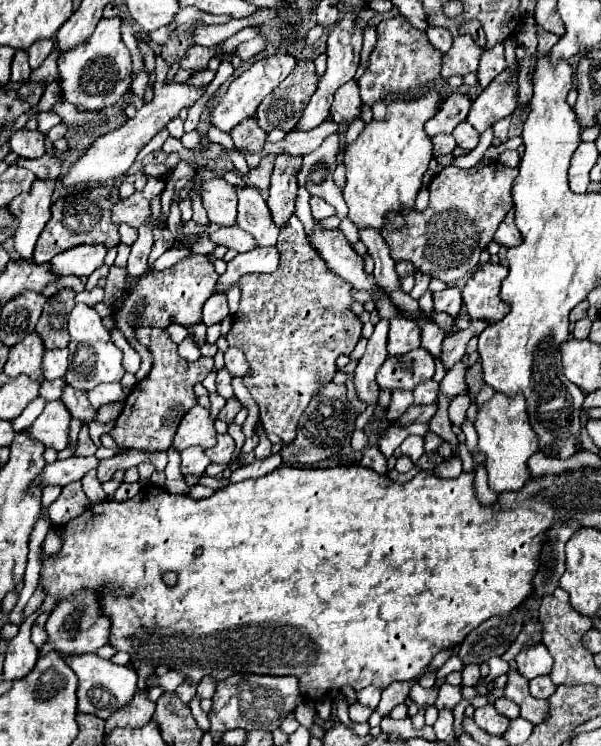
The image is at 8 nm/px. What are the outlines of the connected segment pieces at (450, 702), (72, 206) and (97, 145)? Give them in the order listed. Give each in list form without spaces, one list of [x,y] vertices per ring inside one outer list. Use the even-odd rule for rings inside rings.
[[[440,686],[440,690],[438,690],[438,698],[436,698],[436,702],[434,702],[434,706],[438,708],[438,710],[442,710],[442,708],[454,708],[460,700],[462,700],[462,694],[460,694],[460,686]]]
[[[94,186],[84,192],[76,190],[64,198],[58,198],[52,204],[52,218],[36,242],[32,260],[36,264],[46,264],[58,252],[64,252],[80,244],[104,244],[106,248],[118,246],[120,244],[118,226],[114,226],[110,220],[112,206],[118,202],[120,202],[120,196],[118,196],[118,188],[114,186]]]
[[[159,55],[156,58],[155,73],[156,84],[154,84],[154,98],[152,102],[144,104],[134,118],[130,118],[122,128],[118,130],[112,130],[100,138],[96,138],[96,142],[90,146],[90,150],[80,158],[76,160],[76,164],[70,168],[68,176],[62,180],[66,188],[72,188],[76,184],[104,184],[104,182],[110,182],[114,178],[120,178],[128,172],[128,168],[134,164],[138,152],[160,132],[168,126],[170,120],[178,118],[180,110],[182,108],[190,108],[198,102],[198,98],[202,98],[202,94],[206,92],[206,86],[202,88],[196,88],[196,86],[188,86],[188,84],[166,84],[165,78],[168,73],[169,67],[166,62]]]

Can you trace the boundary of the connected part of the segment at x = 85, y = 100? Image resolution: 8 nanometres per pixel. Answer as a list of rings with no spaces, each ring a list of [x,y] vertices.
[[[102,18],[92,32],[92,36],[58,56],[58,70],[62,74],[62,96],[74,106],[84,106],[86,110],[102,110],[116,104],[128,90],[132,82],[132,58],[128,48],[120,38],[120,18]]]

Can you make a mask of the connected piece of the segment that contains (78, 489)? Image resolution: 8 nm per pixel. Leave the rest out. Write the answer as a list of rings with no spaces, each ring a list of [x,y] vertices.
[[[70,482],[68,486],[62,488],[62,494],[58,496],[58,500],[50,504],[48,512],[54,528],[60,528],[70,520],[74,520],[76,516],[80,516],[86,508],[88,508],[88,498],[82,492],[82,484]]]

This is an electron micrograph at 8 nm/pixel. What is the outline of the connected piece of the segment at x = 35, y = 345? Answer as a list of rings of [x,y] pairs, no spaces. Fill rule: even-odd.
[[[36,332],[24,336],[18,344],[10,348],[10,360],[4,366],[4,374],[8,376],[26,374],[32,380],[42,380],[42,368],[40,368],[42,354],[44,354],[42,338]]]

